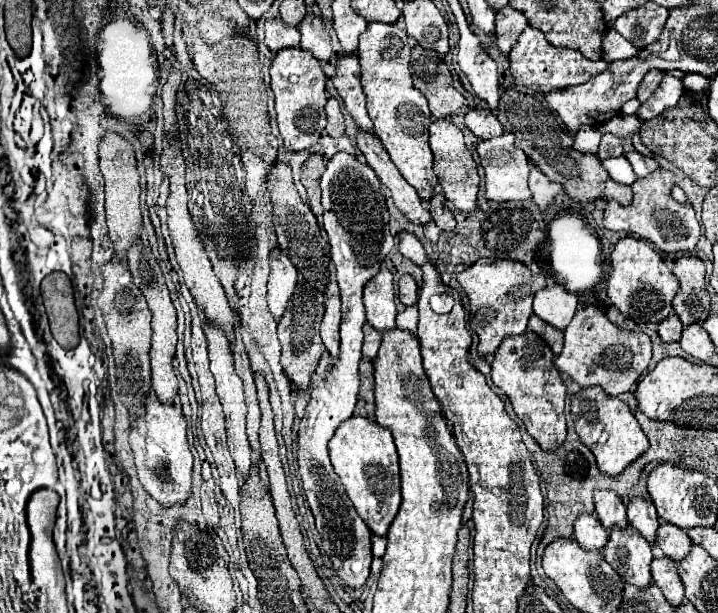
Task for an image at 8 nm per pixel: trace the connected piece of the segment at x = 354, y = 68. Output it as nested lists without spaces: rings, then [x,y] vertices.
[[[344,55],[338,61],[338,71],[336,71],[336,77],[332,81],[334,81],[334,87],[338,89],[338,93],[342,95],[342,101],[346,105],[346,111],[350,113],[350,117],[358,123],[358,127],[362,131],[376,137],[374,127],[372,127],[372,119],[368,117],[368,111],[366,111],[366,95],[364,95],[364,89],[360,83],[358,57]]]

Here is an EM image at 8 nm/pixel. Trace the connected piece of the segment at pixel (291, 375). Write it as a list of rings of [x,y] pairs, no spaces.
[[[280,343],[282,345],[282,371],[284,375],[292,381],[296,389],[308,389],[310,379],[318,367],[318,361],[308,361],[308,359],[296,359],[296,351],[290,351],[290,343]]]

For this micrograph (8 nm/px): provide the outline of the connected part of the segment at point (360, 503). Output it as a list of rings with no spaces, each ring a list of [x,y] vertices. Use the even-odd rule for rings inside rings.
[[[354,415],[344,421],[340,429],[336,429],[336,435],[328,443],[328,449],[334,471],[338,473],[356,513],[366,521],[374,535],[386,537],[402,503],[398,453],[392,433],[370,419]]]

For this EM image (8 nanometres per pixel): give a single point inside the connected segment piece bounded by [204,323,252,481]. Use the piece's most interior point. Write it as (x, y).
(229, 387)

